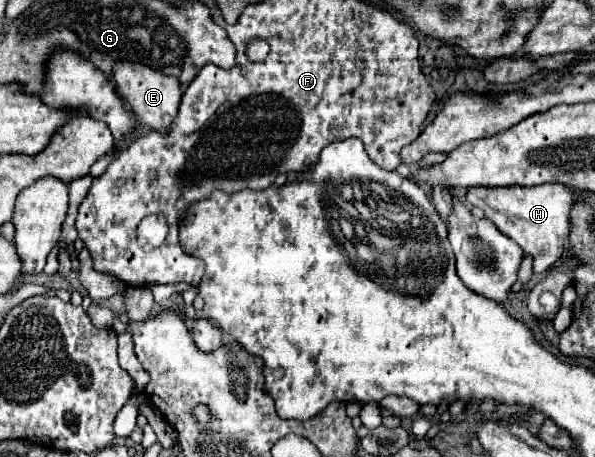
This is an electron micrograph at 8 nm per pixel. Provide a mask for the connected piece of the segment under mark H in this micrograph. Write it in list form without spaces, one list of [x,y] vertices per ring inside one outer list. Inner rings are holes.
[[[539,184],[539,186],[473,186],[467,190],[471,206],[479,206],[485,218],[523,250],[523,258],[533,258],[533,272],[539,276],[551,268],[563,250],[563,242],[571,230],[571,210],[575,206],[575,192],[563,184]]]

